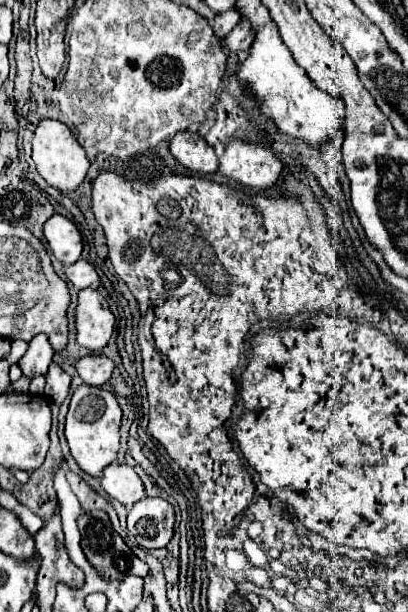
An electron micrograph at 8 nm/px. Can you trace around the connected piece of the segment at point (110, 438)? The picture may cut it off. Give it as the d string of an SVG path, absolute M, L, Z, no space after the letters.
M79 385L71 397L69 413L65 419L65 437L77 465L91 477L99 477L103 469L115 461L119 451L119 427L121 407L111 391L91 385Z

